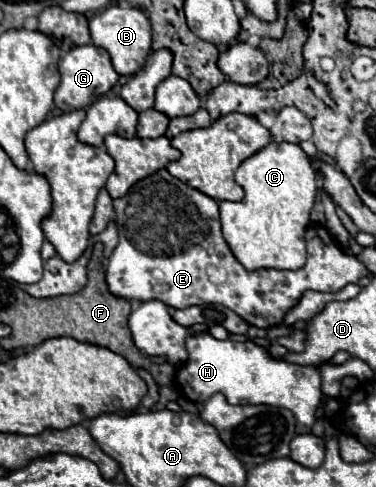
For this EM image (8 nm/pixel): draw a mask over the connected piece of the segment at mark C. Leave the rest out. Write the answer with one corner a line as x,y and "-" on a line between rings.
268,143
260,151
256,151
252,157
248,157
238,169
236,169
236,183
244,189
242,201
222,201
220,203
220,223
226,243
230,245
234,257
248,269
300,269
306,263
306,243
304,233
310,223
310,211
316,201
316,173
312,169
310,157
302,151
300,145
294,143

